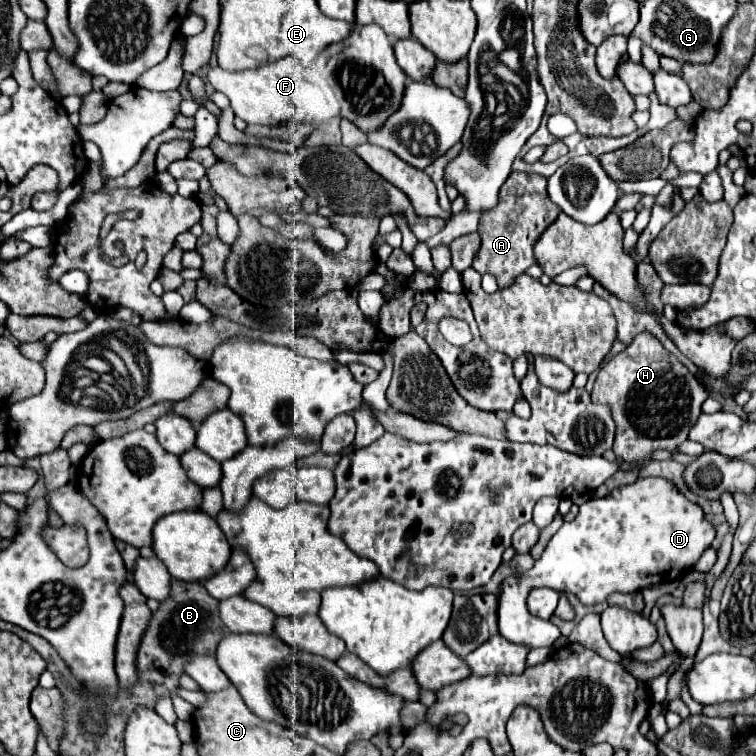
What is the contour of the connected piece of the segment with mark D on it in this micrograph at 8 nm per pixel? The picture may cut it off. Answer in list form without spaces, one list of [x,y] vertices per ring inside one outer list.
[[[662,476],[638,478],[634,484],[616,488],[602,498],[590,498],[580,506],[578,516],[572,522],[564,522],[562,528],[552,536],[544,554],[530,572],[526,572],[524,576],[506,578],[502,582],[500,602],[498,602],[500,634],[508,642],[522,644],[528,650],[544,648],[544,646],[550,648],[556,642],[556,638],[561,636],[561,632],[550,620],[538,618],[528,612],[526,596],[530,588],[534,586],[558,588],[574,594],[586,606],[600,604],[614,592],[634,594],[648,586],[678,580],[680,576],[684,576],[688,570],[694,568],[694,564],[698,562],[702,552],[710,548],[714,538],[716,538],[716,528],[708,522],[704,510],[698,504],[690,502],[680,490],[676,490],[676,486],[668,478]]]

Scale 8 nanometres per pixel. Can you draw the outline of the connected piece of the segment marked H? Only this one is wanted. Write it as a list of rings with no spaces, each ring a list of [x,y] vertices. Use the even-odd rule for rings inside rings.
[[[640,332],[626,350],[606,362],[598,370],[592,390],[592,402],[606,404],[612,410],[612,418],[616,422],[614,454],[620,460],[638,466],[650,462],[656,450],[678,448],[702,414],[706,398],[708,392],[696,376],[690,374],[688,368],[650,332]]]

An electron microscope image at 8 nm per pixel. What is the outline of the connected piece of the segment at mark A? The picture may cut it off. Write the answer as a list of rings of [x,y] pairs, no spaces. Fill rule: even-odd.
[[[512,174],[500,188],[500,202],[496,210],[484,212],[480,220],[480,248],[474,258],[478,272],[492,272],[498,278],[498,288],[510,284],[518,272],[536,264],[534,244],[542,232],[556,222],[562,210],[550,200],[546,192],[546,178],[540,174]]]

